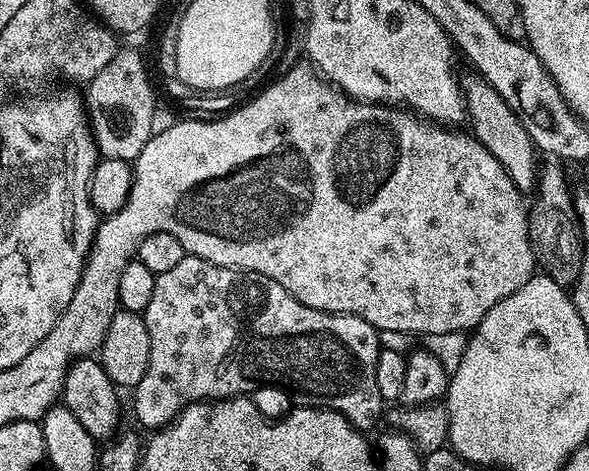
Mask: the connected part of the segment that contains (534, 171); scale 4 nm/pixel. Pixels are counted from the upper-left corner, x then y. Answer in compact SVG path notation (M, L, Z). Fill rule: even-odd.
M469 73L469 78L463 83L466 99L466 114L472 118L471 129L474 137L506 168L510 180L519 188L521 194L528 196L533 193L538 182L538 161L530 136L524 131L522 120L518 120L516 113L492 90L492 85L484 81L479 74ZM536 157L536 158L535 158ZM532 190L532 191L531 191Z

